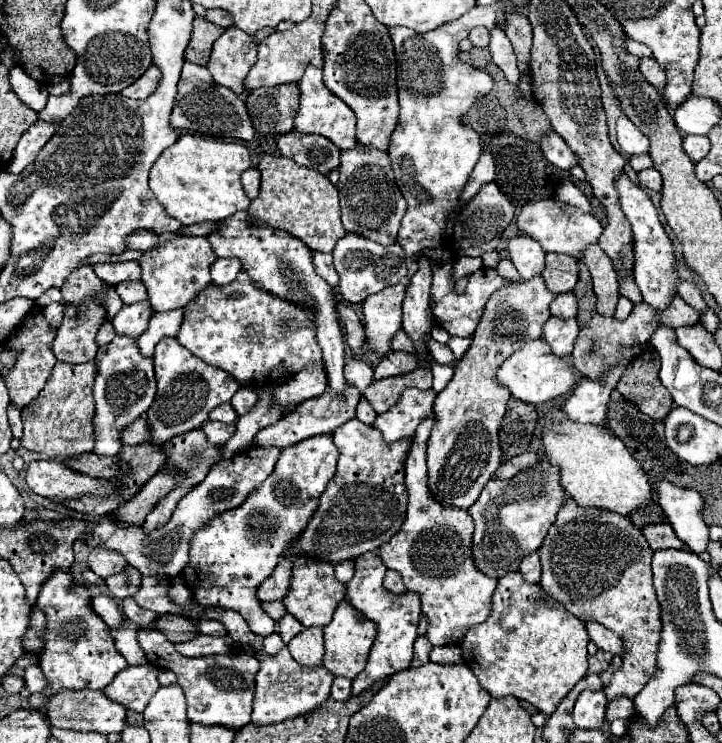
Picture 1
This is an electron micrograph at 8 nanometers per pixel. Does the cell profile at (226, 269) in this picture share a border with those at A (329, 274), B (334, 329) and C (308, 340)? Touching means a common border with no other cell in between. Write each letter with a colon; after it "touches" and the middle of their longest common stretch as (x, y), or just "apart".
A: apart
B: touches (233, 258)
C: touches (226, 283)

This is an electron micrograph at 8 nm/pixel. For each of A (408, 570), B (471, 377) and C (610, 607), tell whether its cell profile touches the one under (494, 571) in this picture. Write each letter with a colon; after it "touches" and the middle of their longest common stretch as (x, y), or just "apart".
A: touches (472, 552)
B: touches (480, 492)
C: touches (553, 523)

